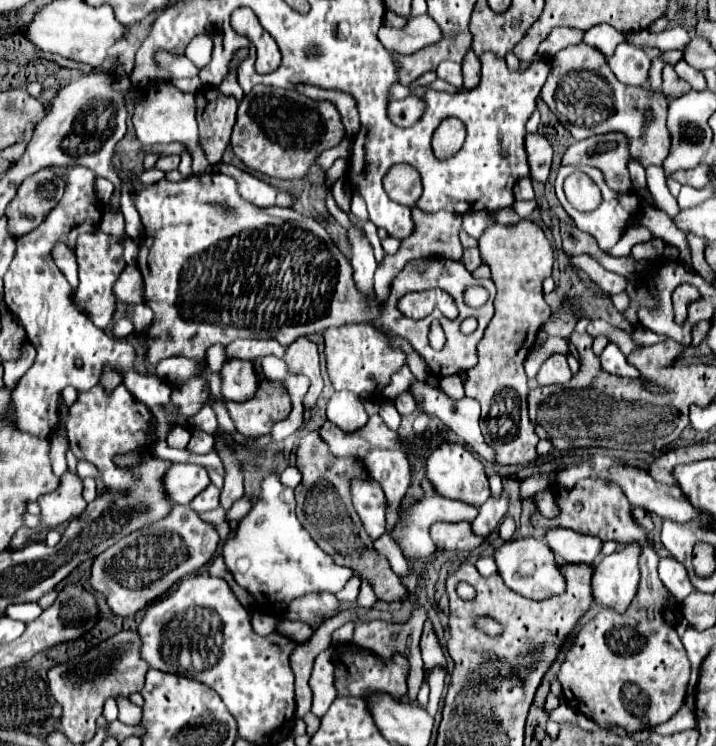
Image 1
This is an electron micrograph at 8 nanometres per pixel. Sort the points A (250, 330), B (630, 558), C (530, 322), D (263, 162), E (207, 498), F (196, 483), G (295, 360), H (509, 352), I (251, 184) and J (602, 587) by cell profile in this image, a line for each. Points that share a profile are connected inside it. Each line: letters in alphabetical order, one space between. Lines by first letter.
A
B J
C H
D
E
F
G
I

